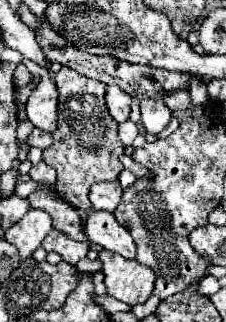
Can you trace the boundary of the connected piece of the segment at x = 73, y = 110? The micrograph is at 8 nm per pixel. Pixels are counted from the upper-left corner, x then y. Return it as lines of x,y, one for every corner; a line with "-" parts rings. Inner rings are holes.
62,68
54,82
60,92
60,124
56,128
54,142
44,150
44,162
56,168
56,190
78,210
88,210
92,204
88,200
88,190
92,184
102,180
118,180
122,172
120,156
124,146
118,140
118,122
108,116
104,104
106,84
80,76
72,68

